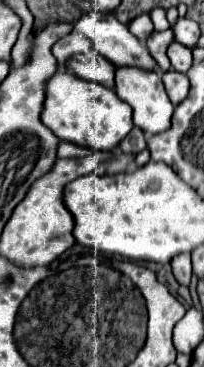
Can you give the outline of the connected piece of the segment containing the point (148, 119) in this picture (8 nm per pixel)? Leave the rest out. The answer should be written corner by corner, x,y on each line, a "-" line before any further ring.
117,68
115,74
115,92
117,96
133,108
133,124
141,128
145,134
159,134
171,128
173,118
173,102
167,96
167,90
161,82
161,72
147,72
139,68

